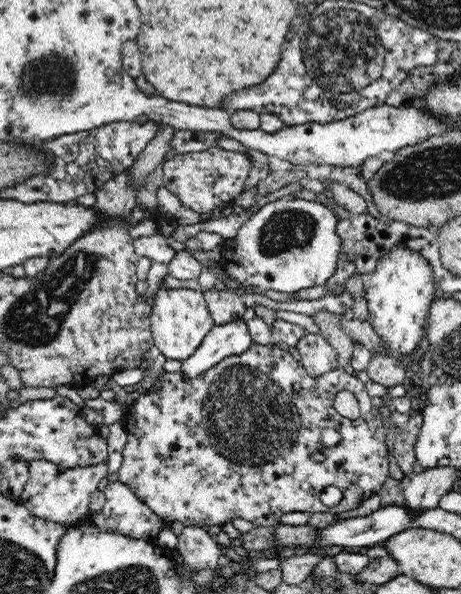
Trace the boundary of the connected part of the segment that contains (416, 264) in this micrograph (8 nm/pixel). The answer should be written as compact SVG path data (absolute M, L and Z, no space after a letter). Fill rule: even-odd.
M397 244L388 255L382 256L374 271L361 275L364 292L367 299L369 316L367 322L375 330L375 333L393 350L403 355L410 356L418 348L423 337L424 327L431 302L435 299L436 282L432 273L431 265L423 255L407 247Z

